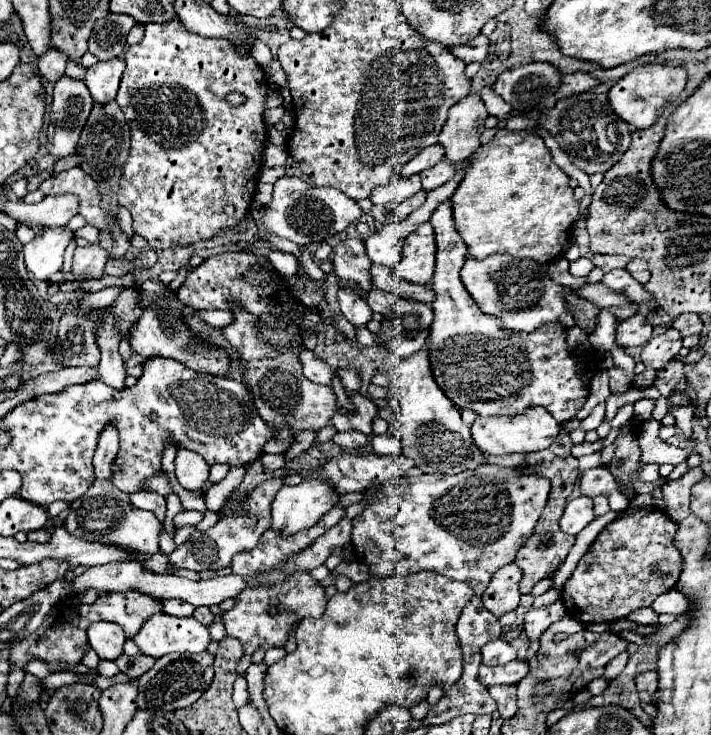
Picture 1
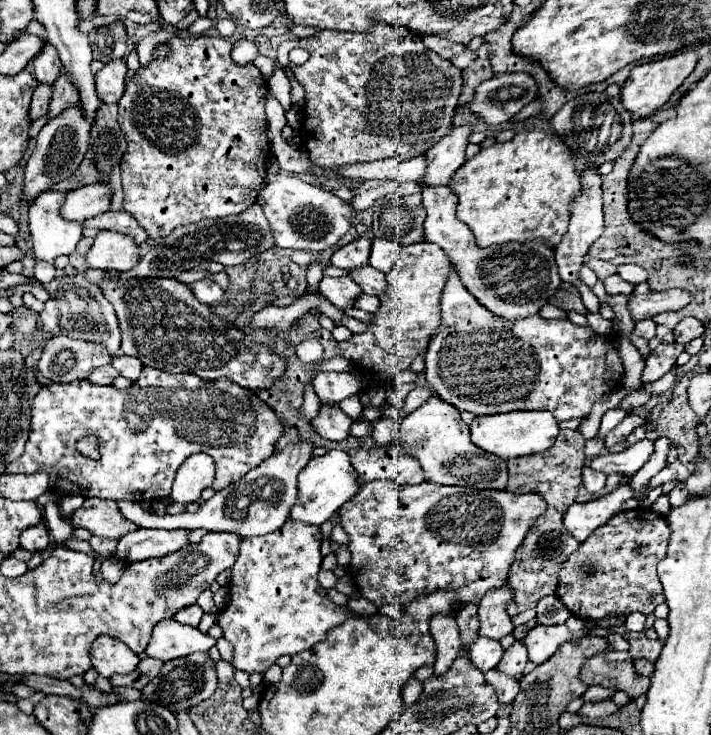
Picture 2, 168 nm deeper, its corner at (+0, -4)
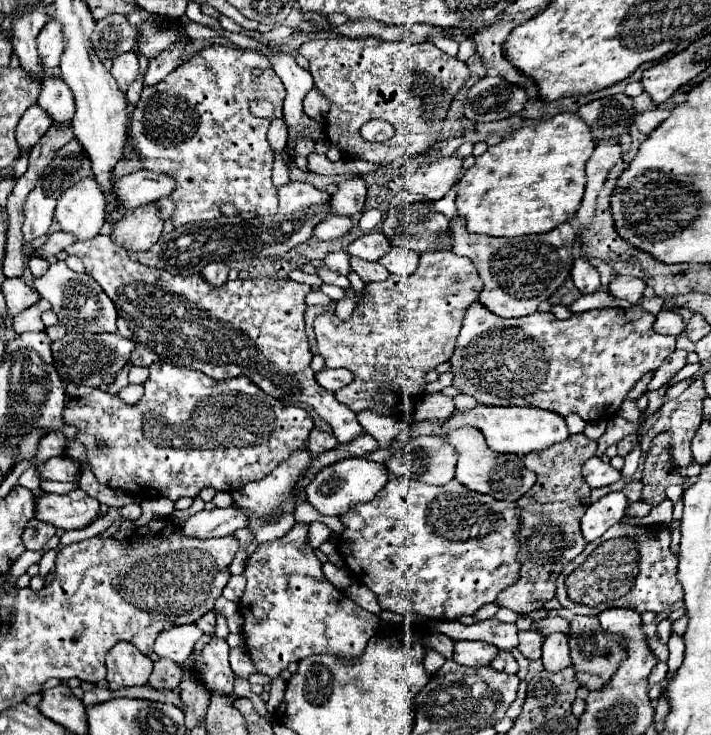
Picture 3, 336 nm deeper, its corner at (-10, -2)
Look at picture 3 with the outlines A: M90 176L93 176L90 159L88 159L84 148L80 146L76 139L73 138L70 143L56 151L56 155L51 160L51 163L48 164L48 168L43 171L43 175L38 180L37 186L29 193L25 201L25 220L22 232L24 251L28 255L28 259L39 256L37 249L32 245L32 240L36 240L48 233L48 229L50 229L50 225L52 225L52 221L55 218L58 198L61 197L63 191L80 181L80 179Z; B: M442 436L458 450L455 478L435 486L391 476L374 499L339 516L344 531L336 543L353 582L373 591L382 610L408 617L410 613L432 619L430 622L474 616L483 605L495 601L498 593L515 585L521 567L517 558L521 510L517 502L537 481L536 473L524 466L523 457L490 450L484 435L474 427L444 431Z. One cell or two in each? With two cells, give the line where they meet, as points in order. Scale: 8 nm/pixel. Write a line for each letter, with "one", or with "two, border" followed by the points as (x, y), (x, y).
A: one
B: two, border (455, 477), (462, 485), (475, 492), (489, 494), (497, 499), (516, 502)

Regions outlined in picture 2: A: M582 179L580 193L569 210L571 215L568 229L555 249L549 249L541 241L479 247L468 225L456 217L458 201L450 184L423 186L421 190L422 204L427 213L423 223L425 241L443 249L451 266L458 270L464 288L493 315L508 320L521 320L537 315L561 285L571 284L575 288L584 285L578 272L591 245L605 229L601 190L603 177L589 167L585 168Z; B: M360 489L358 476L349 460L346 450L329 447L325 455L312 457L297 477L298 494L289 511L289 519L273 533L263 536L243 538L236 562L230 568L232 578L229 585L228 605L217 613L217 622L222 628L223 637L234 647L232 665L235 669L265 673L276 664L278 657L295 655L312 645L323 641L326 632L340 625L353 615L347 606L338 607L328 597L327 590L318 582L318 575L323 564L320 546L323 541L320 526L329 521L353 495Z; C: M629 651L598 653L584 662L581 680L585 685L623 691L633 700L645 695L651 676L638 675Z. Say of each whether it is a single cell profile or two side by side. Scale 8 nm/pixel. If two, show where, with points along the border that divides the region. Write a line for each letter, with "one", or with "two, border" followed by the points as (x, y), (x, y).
A: two, border (553, 249), (559, 277), (564, 283)
B: two, border (289, 519), (304, 523), (319, 526)
C: one

